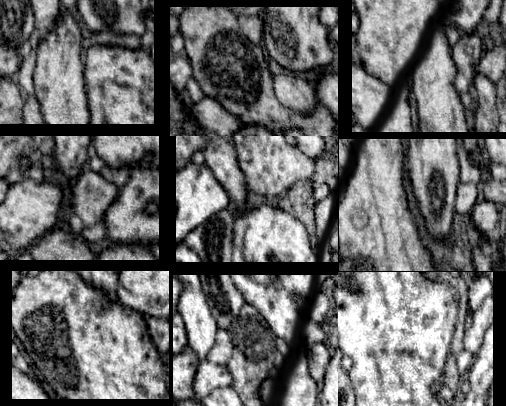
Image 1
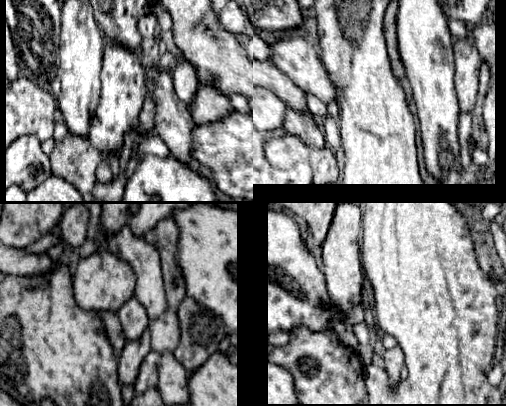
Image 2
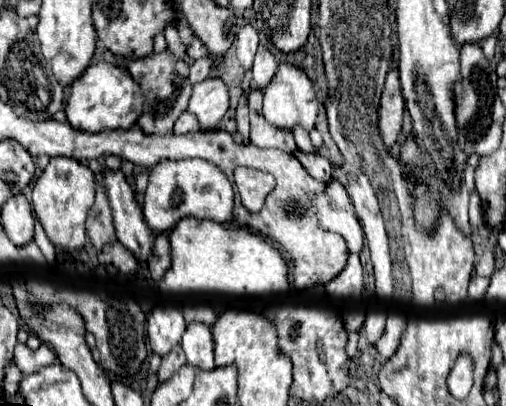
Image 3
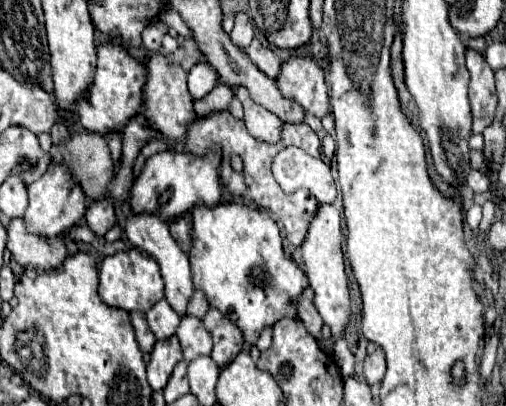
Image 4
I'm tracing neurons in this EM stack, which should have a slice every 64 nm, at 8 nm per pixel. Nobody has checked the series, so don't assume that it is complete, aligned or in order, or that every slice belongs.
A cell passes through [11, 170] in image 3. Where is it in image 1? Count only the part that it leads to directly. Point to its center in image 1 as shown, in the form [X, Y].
[15, 158]

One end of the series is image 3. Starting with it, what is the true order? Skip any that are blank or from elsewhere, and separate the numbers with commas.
3, 4, 2, 1

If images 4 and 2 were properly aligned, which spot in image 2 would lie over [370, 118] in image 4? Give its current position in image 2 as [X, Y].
[369, 103]

